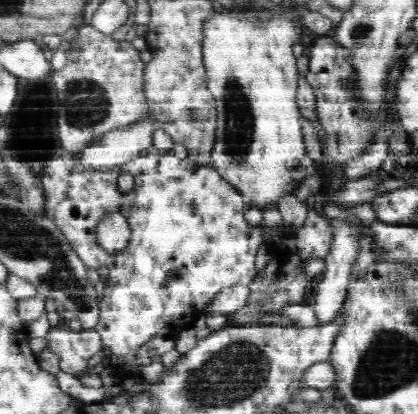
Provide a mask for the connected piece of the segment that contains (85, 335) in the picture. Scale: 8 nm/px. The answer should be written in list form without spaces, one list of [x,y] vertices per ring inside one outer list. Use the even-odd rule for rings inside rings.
[[[50,328],[46,335],[47,347],[58,355],[60,371],[76,376],[88,388],[101,388],[101,378],[96,371],[87,372],[87,363],[104,345],[101,336],[93,328],[72,331],[71,328]]]

